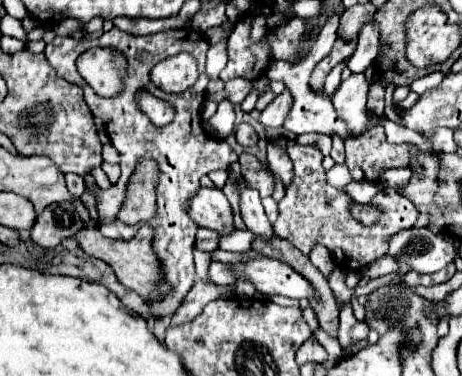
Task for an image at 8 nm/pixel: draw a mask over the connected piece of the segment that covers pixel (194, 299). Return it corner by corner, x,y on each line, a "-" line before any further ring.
195,281
195,285
191,287
191,291
187,293
187,297
183,301
183,309
171,317
171,325
181,325
181,323
185,323
185,319
193,321
197,317
197,313
209,301
213,301
217,297
229,297
229,295
231,295
229,287
217,287
217,285
209,285
203,281

